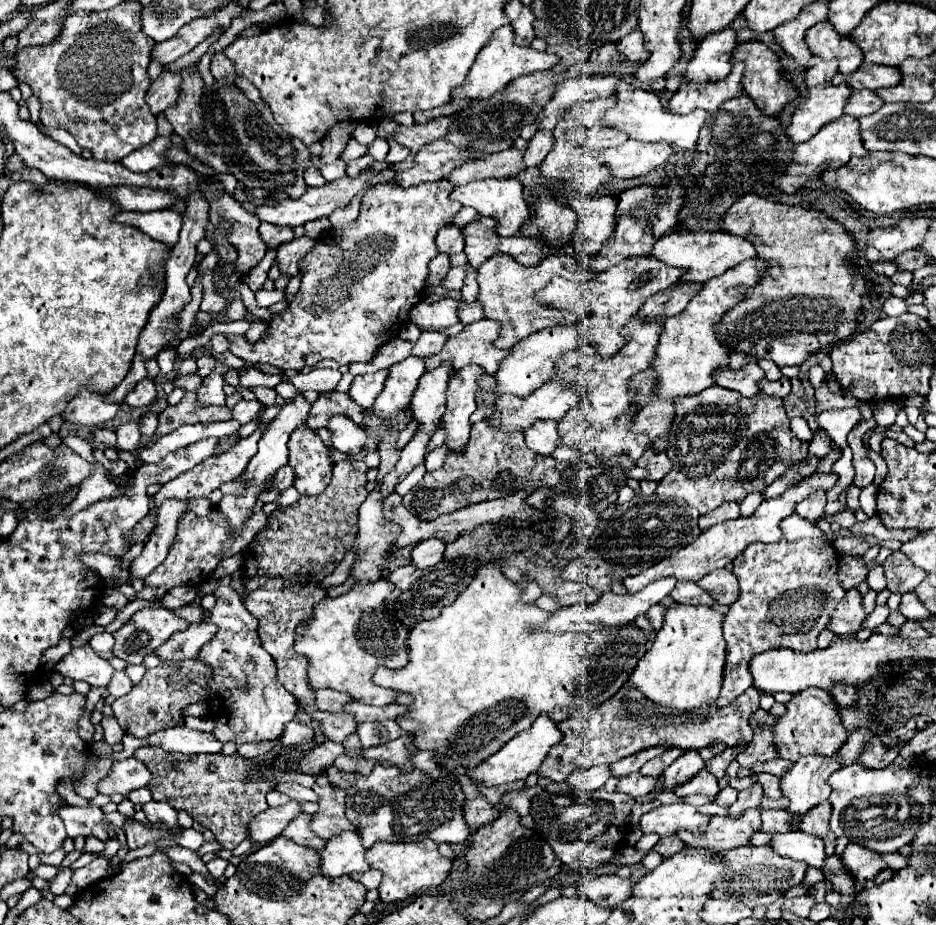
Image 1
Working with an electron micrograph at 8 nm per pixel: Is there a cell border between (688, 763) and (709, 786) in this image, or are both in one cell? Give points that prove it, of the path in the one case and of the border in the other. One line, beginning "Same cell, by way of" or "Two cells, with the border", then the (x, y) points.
Two cells, with the border (674, 792), (680, 785), (686, 784), (689, 780), (692, 780), (693, 776), (696, 776), (701, 770), (706, 769)

